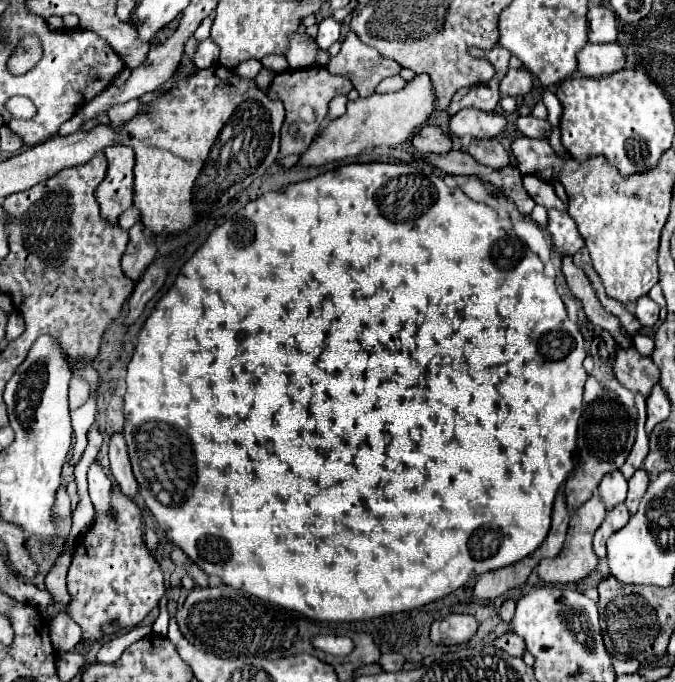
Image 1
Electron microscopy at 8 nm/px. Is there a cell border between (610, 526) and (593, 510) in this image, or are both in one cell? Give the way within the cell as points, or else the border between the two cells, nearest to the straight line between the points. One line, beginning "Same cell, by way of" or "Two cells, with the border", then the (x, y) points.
Two cells, with the border (598, 559), (597, 555), (594, 555), (592, 541), (595, 532), (601, 527), (601, 524), (603, 524), (603, 522), (605, 521), (606, 511)

